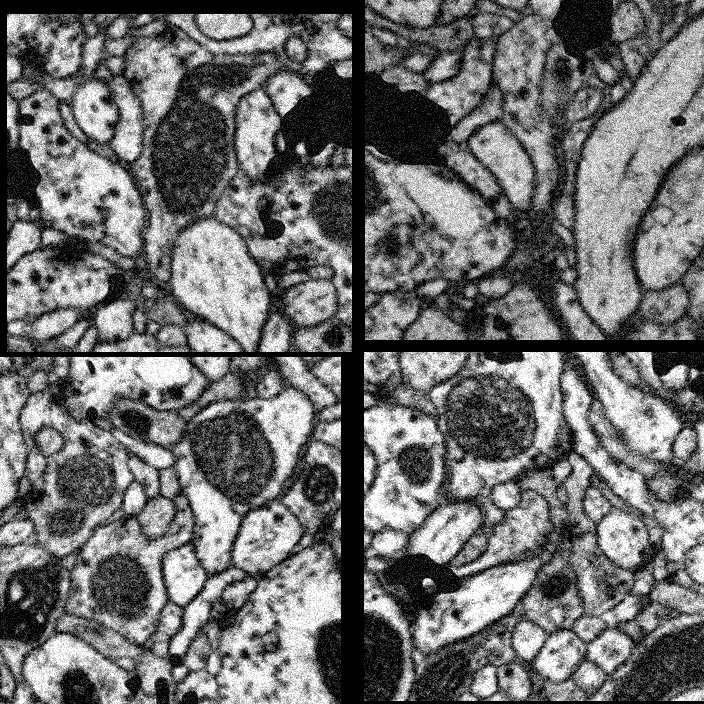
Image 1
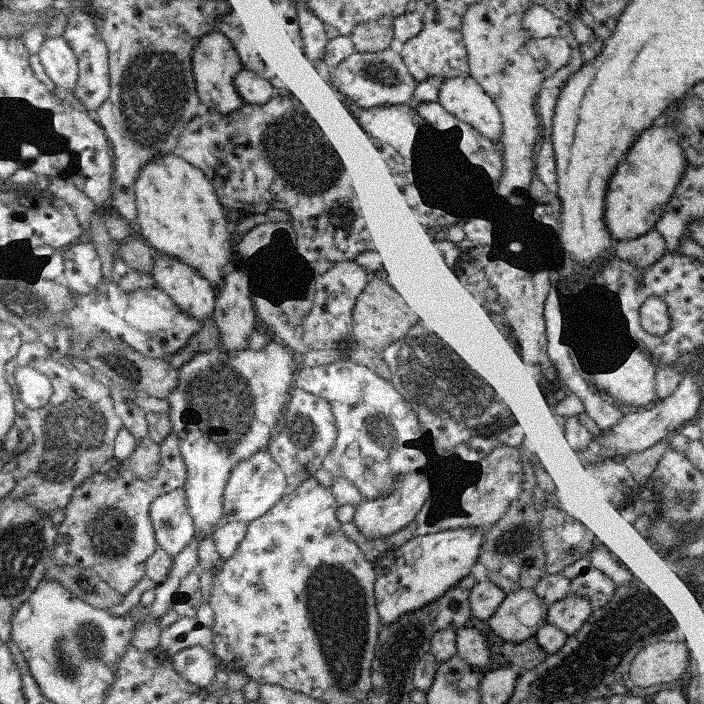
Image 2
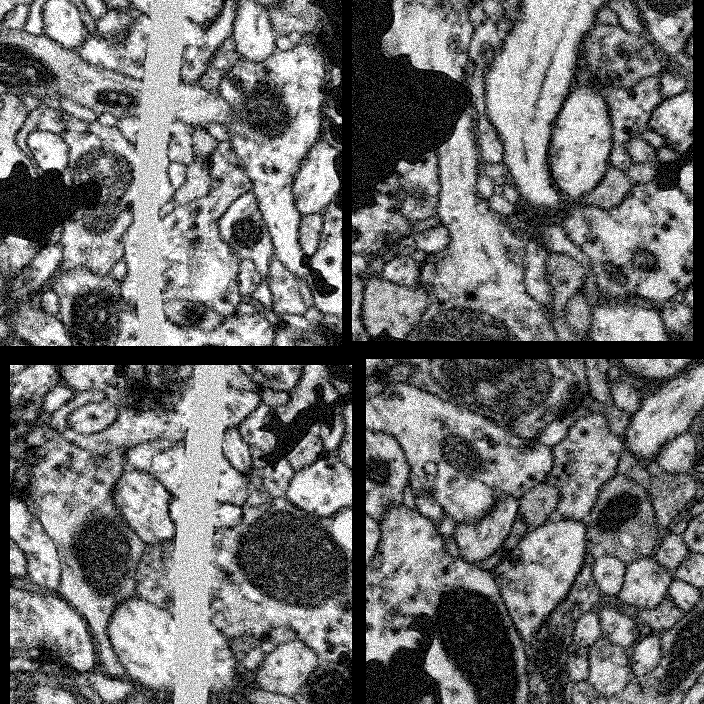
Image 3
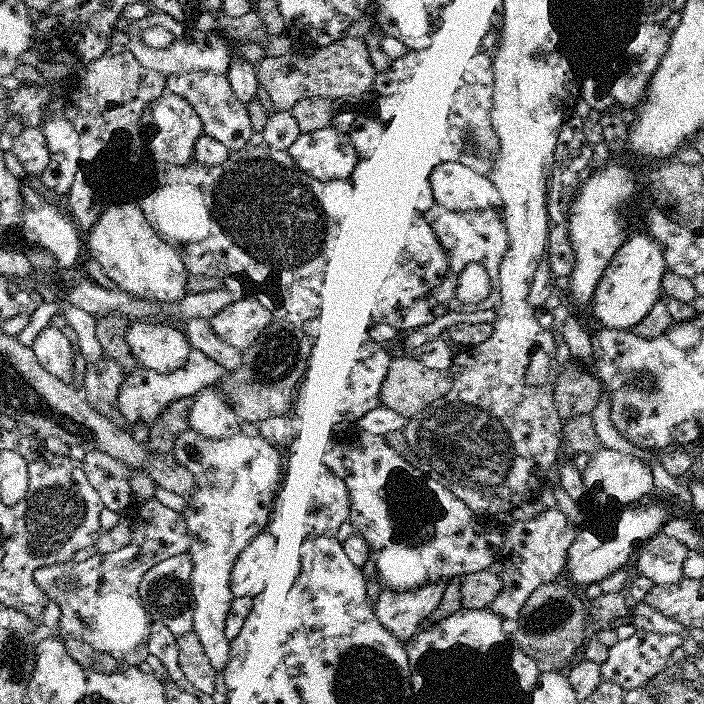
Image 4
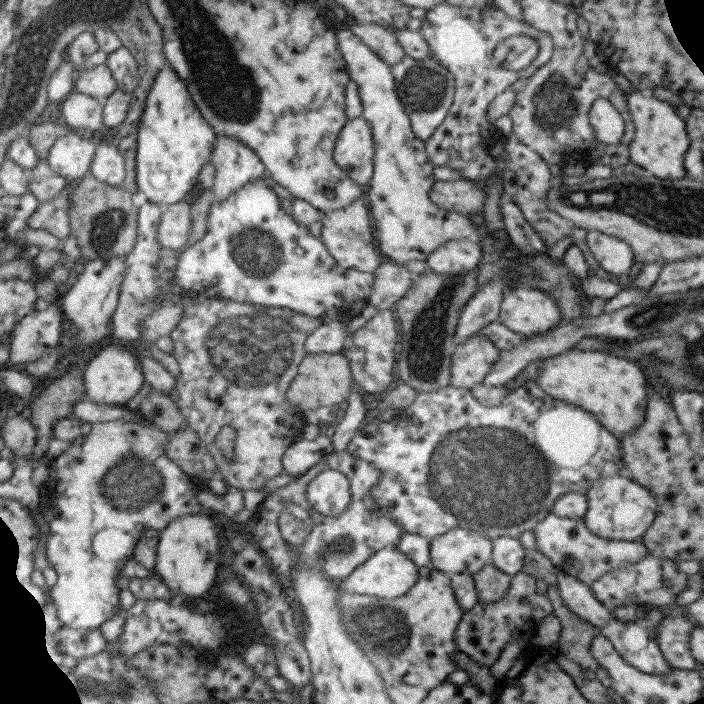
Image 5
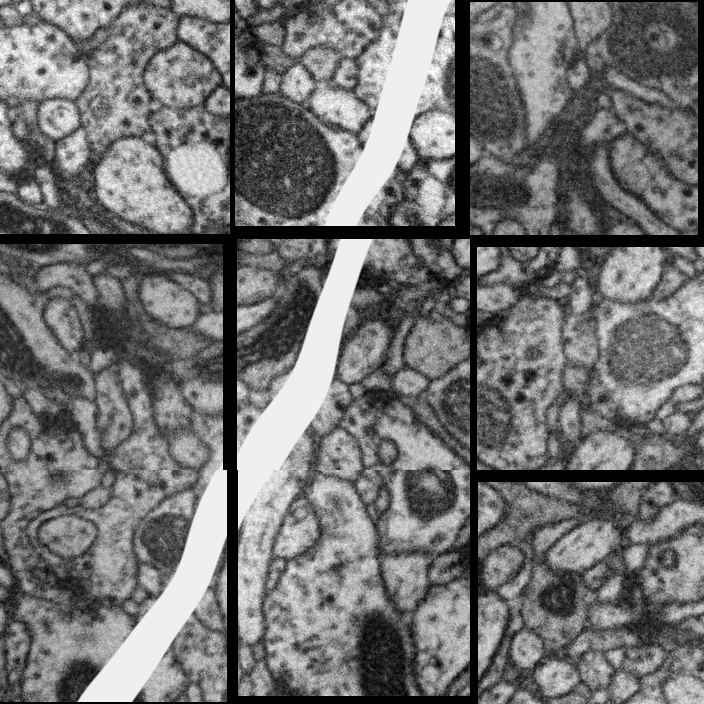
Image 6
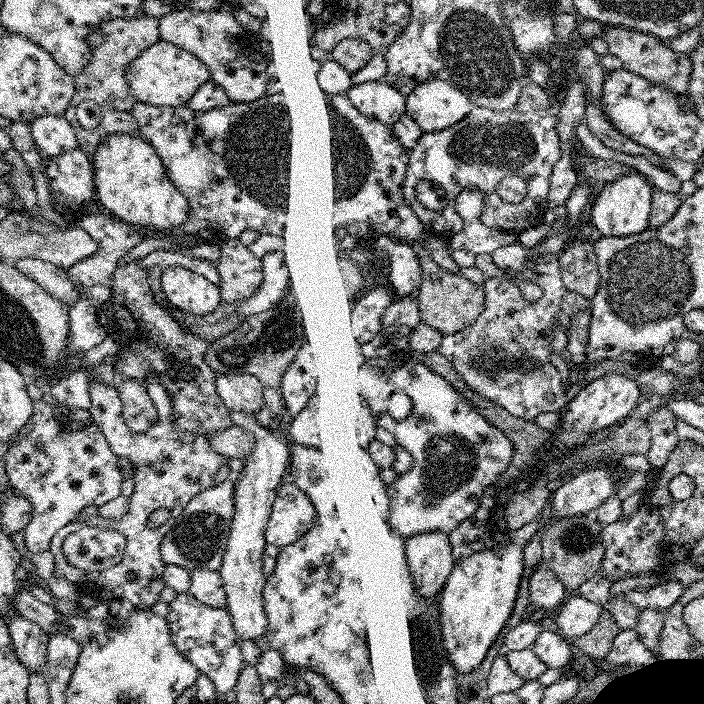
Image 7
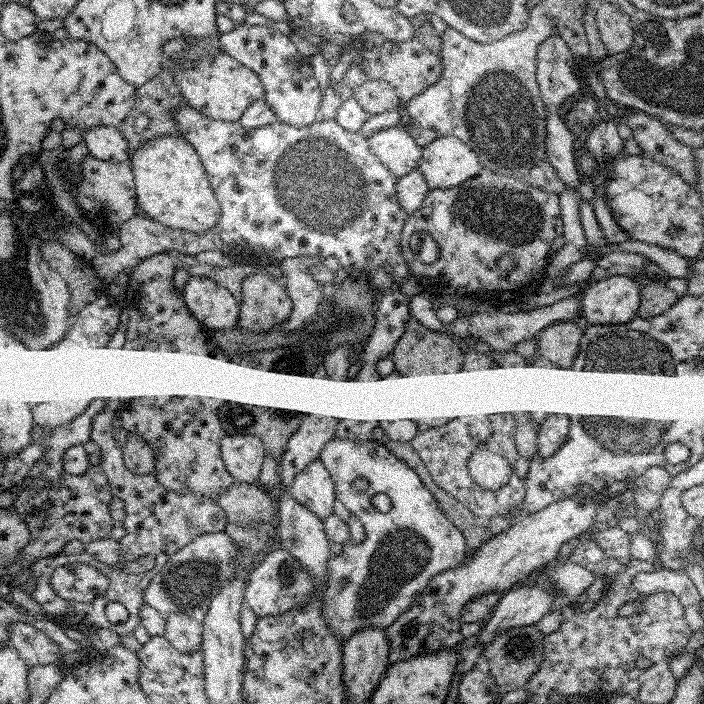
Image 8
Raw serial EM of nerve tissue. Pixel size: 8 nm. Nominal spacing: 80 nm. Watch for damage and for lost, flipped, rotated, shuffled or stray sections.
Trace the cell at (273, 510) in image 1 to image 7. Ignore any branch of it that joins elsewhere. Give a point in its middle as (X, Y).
(293, 516)

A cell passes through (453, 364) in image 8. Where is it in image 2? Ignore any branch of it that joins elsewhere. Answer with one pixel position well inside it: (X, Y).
(384, 315)

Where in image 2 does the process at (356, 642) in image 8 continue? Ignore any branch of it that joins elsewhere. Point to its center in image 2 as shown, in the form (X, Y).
(381, 519)

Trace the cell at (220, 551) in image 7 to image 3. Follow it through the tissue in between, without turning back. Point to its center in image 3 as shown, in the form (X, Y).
(242, 226)

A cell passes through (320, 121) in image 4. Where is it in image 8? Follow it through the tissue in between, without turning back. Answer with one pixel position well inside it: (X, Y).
(379, 97)

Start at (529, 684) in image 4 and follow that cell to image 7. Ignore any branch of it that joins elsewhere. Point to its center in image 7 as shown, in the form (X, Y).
(547, 591)

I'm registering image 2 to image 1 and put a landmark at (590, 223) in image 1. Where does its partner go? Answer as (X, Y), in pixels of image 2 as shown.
(566, 172)

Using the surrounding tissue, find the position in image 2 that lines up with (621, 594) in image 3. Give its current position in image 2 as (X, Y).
(489, 626)

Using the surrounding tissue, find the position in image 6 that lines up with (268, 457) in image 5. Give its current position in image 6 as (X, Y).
(516, 312)

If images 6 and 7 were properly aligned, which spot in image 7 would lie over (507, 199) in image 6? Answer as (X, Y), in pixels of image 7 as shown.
(506, 149)

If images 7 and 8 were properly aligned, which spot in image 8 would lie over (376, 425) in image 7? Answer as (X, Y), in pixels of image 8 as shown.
(338, 503)

